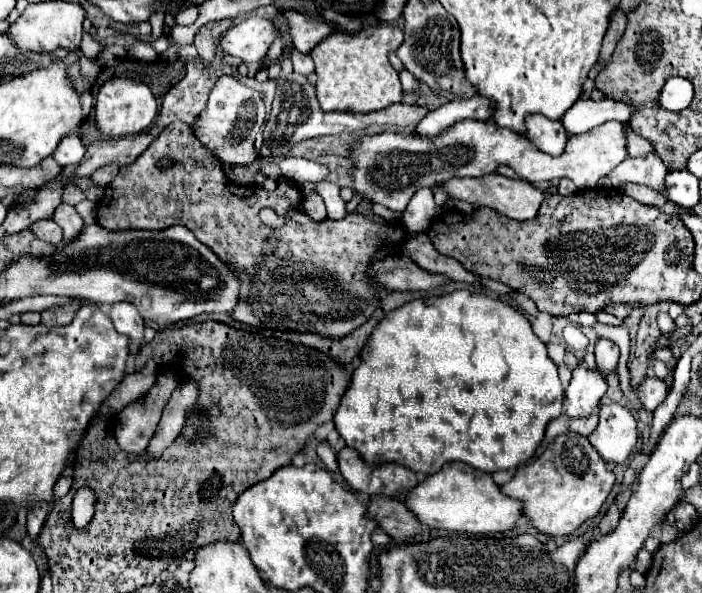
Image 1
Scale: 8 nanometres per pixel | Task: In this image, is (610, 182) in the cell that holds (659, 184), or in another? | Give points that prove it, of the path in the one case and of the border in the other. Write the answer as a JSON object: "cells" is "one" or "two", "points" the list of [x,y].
{"cells":"one","points":[[639,177]]}

